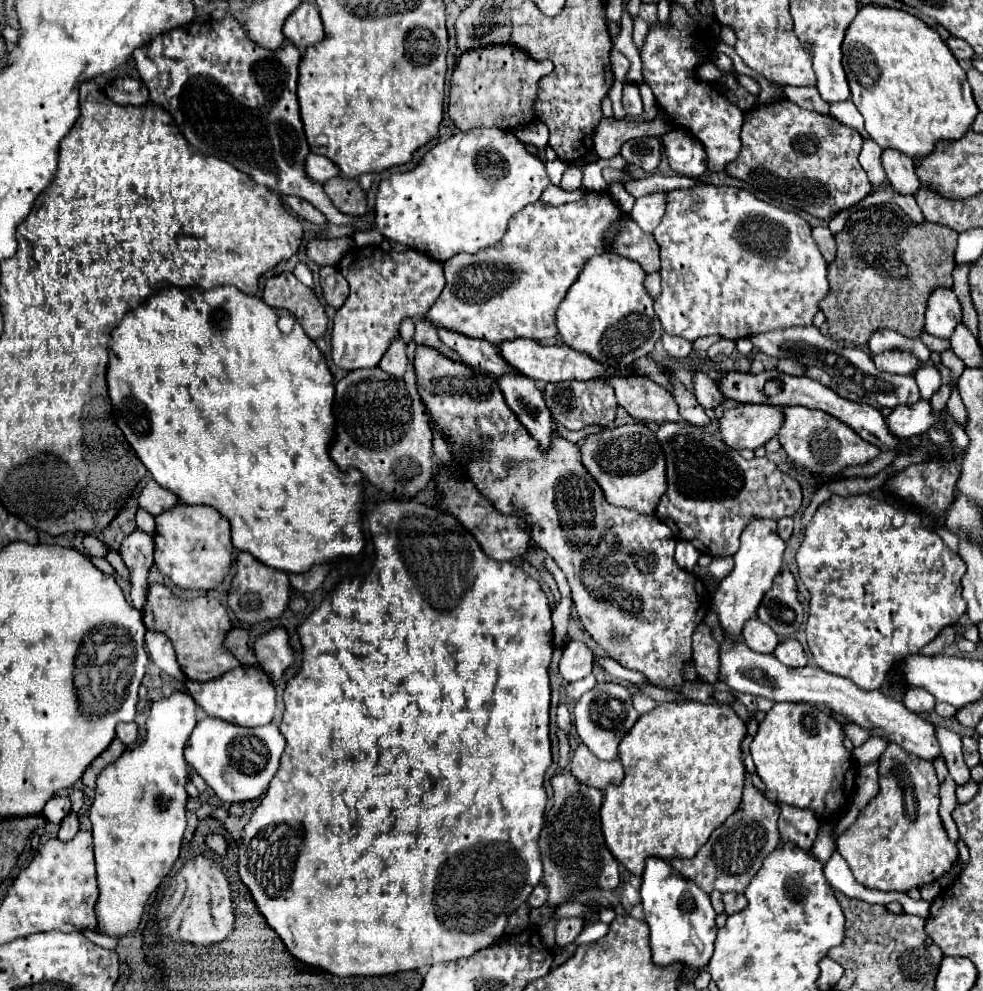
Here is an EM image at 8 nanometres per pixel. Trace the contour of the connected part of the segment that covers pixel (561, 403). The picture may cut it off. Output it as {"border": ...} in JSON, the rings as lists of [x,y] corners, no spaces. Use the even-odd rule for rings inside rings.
{"border":[[[604,380],[550,382],[544,388],[544,400],[546,400],[546,406],[552,412],[552,420],[562,424],[568,430],[580,430],[582,426],[590,426],[590,424],[610,426],[616,420],[618,404],[616,404],[612,386],[604,384]]]}

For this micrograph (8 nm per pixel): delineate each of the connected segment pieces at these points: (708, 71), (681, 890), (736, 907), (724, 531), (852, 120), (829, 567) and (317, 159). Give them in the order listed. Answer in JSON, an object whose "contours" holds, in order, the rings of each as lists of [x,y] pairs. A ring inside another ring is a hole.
{"contours":[[[[712,62],[700,66],[700,78],[702,78],[702,80],[712,80],[712,82],[716,82],[716,80],[720,80],[722,76],[724,76],[724,72],[718,70]]],[[[648,858],[642,874],[640,898],[644,906],[644,920],[650,926],[652,960],[658,966],[672,962],[684,962],[686,968],[704,968],[712,956],[716,940],[716,912],[710,904],[710,896],[700,892],[692,880],[684,880],[670,862],[662,858]]],[[[724,894],[724,904],[726,904],[726,914],[736,914],[746,908],[746,898],[736,896],[736,894]]],[[[668,422],[660,426],[656,436],[660,440],[660,446],[664,448],[668,468],[668,492],[660,498],[656,516],[664,524],[668,524],[668,528],[672,528],[676,540],[692,542],[694,548],[702,554],[708,554],[712,558],[732,556],[738,550],[738,538],[746,528],[748,520],[752,520],[754,516],[768,516],[772,520],[780,520],[782,516],[792,516],[802,502],[800,484],[788,474],[782,474],[768,458],[744,460],[740,452],[724,448],[718,436],[704,432],[698,426],[686,422]]],[[[848,100],[848,102],[838,102],[838,104],[830,104],[830,114],[848,124],[850,128],[854,128],[856,132],[860,132],[863,138],[868,138],[868,133],[864,130],[864,118],[860,116],[860,112],[856,110],[856,106]]],[[[852,494],[852,496],[832,496],[830,500],[826,500],[824,504],[818,506],[812,522],[804,528],[804,542],[800,544],[798,552],[796,552],[796,562],[798,562],[798,568],[800,568],[800,578],[804,582],[804,586],[808,588],[810,592],[810,616],[808,616],[808,622],[806,622],[806,636],[808,636],[808,648],[816,660],[816,664],[834,674],[834,676],[842,676],[842,678],[848,678],[852,680],[860,690],[878,690],[886,678],[886,674],[892,670],[894,664],[902,662],[904,658],[912,656],[912,654],[918,654],[922,646],[926,646],[928,642],[932,642],[942,628],[954,624],[960,620],[960,616],[966,612],[966,604],[964,604],[964,598],[960,594],[960,580],[966,572],[966,564],[964,560],[954,554],[944,542],[942,538],[930,530],[922,518],[914,512],[904,512],[904,522],[900,526],[896,526],[892,520],[896,514],[900,514],[902,510],[898,510],[896,506],[892,506],[888,500],[884,498],[872,498],[870,494]]],[[[310,154],[306,168],[308,168],[308,176],[312,176],[312,180],[316,182],[328,182],[330,178],[340,176],[336,164],[332,160],[326,160],[326,156],[320,154]]]]}

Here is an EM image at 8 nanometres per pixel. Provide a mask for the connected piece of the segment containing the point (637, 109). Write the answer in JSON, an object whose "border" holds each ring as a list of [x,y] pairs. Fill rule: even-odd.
{"border":[[[624,84],[622,106],[630,118],[638,118],[642,114],[642,98],[636,84]]]}

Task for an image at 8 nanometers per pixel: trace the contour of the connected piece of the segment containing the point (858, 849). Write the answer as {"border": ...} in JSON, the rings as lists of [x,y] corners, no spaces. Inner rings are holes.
{"border":[[[888,746],[886,752],[880,756],[878,764],[880,792],[860,810],[858,820],[838,836],[838,852],[848,862],[856,882],[866,888],[882,892],[908,892],[910,888],[932,884],[940,880],[958,860],[958,848],[954,842],[950,842],[942,818],[938,814],[940,782],[936,778],[936,772],[928,760],[920,760],[918,756],[912,756],[910,752],[904,752],[904,748],[898,746]]]}

